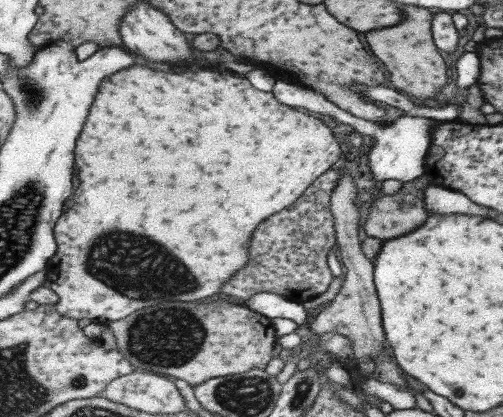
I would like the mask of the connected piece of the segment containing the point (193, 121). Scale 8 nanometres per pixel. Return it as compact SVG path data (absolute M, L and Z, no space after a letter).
M130 67L124 69L122 73L118 73L118 77L110 77L110 81L106 81L106 85L102 85L102 93L98 93L98 105L94 105L94 113L90 113L90 125L86 125L86 133L82 133L82 141L78 141L78 169L80 169L80 187L78 193L74 193L74 199L78 203L78 207L72 207L70 211L66 211L66 217L58 220L55 233L57 237L58 249L53 259L49 261L47 268L48 277L47 284L50 289L53 289L59 295L59 302L57 303L57 310L64 317L73 317L74 319L89 319L95 324L109 324L114 321L125 319L130 315L136 314L141 309L146 307L154 307L162 301L200 301L206 297L212 297L216 293L220 293L223 287L233 279L234 275L241 271L242 267L248 265L250 261L250 243L252 243L252 235L258 229L258 225L266 219L270 219L272 215L280 213L282 209L291 207L296 204L305 191L323 174L332 169L332 165L342 159L342 147L340 141L336 139L332 128L328 127L326 123L322 123L316 117L310 117L306 113L302 113L300 109L282 105L272 93L264 93L258 91L246 77L234 77L230 73L224 71L198 71L198 73L162 73L162 71L154 71L150 67Z

